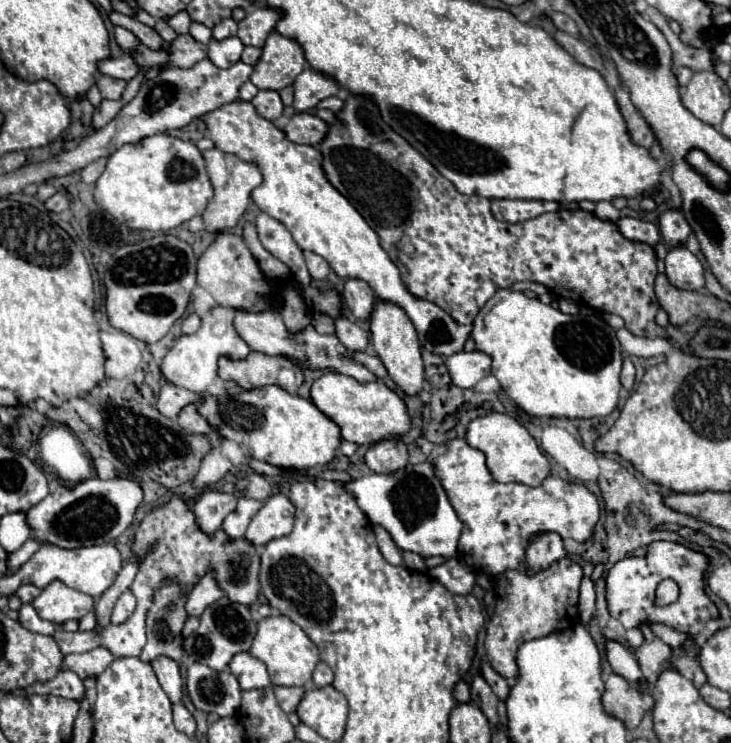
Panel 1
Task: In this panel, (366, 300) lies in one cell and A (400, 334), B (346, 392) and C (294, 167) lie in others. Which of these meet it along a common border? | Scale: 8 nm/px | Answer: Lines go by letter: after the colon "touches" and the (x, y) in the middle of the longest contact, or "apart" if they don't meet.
A: touches (372, 312)
B: apart
C: touches (366, 283)

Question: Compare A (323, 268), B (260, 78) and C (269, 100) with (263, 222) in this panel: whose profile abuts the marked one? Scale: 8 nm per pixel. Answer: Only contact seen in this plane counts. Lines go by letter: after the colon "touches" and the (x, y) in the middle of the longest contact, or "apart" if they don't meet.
A: touches (306, 266)
B: apart
C: apart

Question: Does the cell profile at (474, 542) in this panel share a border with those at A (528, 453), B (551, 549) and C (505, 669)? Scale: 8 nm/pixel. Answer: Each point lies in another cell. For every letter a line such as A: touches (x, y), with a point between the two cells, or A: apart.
A: touches (492, 474)
B: touches (537, 536)
C: touches (508, 570)

